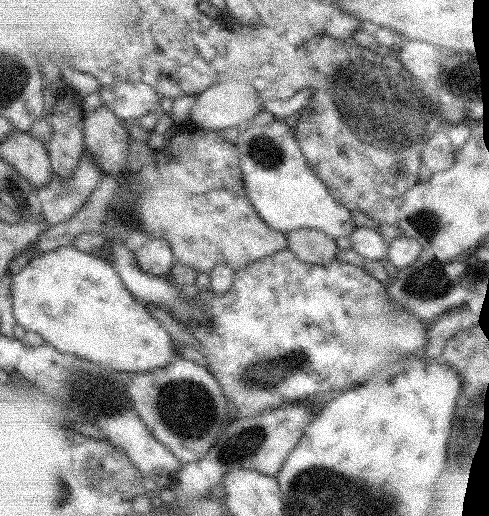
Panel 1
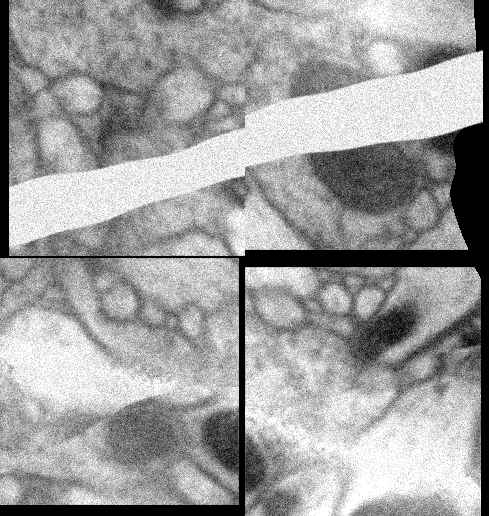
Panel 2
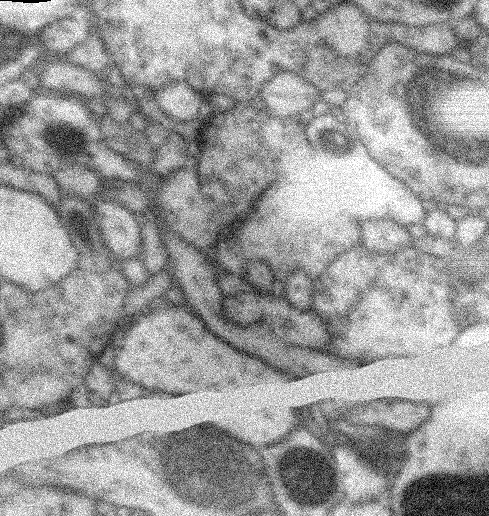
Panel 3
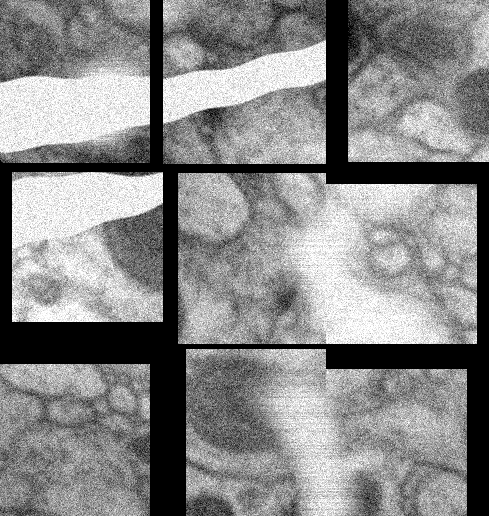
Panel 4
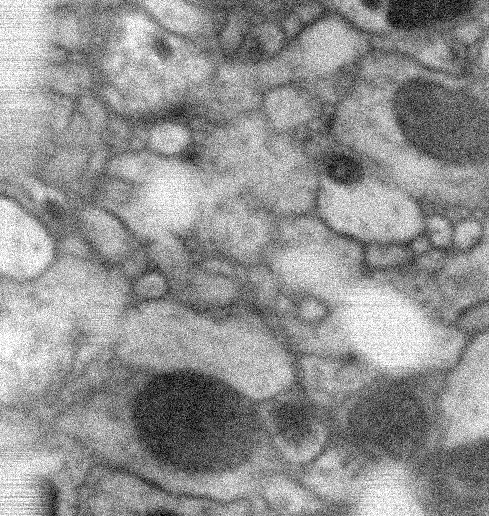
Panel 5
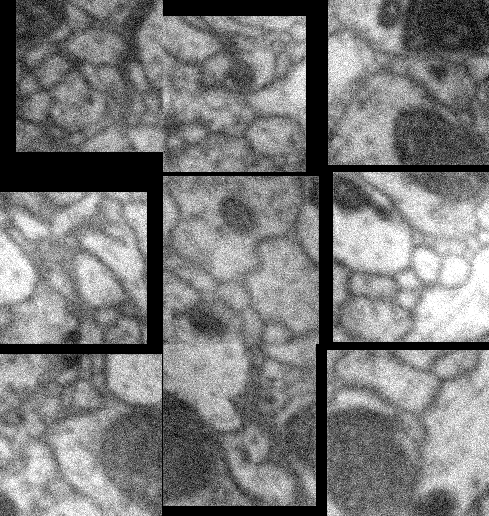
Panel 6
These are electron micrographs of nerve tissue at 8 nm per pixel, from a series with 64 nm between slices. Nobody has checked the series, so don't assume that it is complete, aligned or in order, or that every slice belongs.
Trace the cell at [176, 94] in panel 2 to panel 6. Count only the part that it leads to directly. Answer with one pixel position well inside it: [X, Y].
[268, 137]

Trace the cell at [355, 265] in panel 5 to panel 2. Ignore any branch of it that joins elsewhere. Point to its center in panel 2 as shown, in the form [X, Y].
[183, 264]

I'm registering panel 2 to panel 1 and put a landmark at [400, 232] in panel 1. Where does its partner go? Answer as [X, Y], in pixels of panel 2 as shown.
[362, 280]

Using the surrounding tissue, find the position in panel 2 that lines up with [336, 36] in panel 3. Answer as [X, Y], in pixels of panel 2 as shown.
[237, 21]

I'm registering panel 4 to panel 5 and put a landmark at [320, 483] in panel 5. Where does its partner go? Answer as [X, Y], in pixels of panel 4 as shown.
[360, 95]

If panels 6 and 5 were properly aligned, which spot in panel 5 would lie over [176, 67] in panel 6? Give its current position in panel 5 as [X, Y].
[185, 48]

